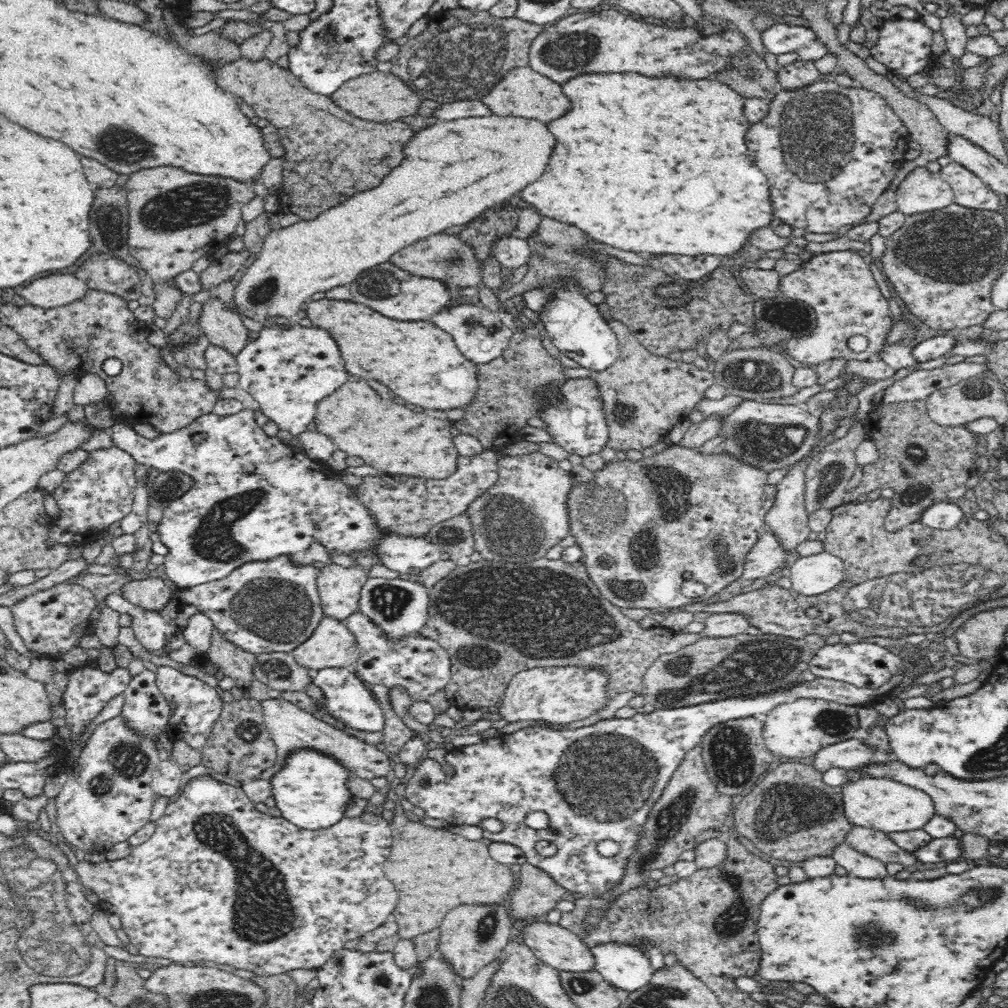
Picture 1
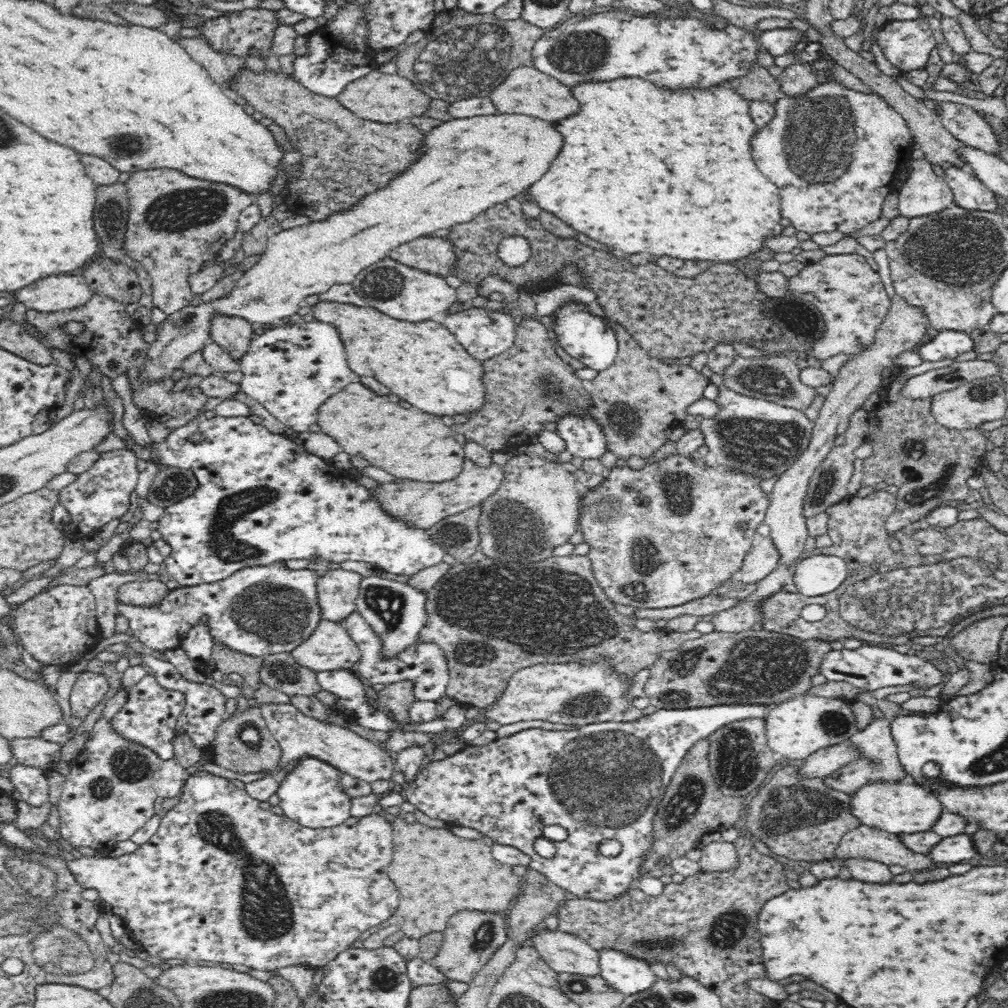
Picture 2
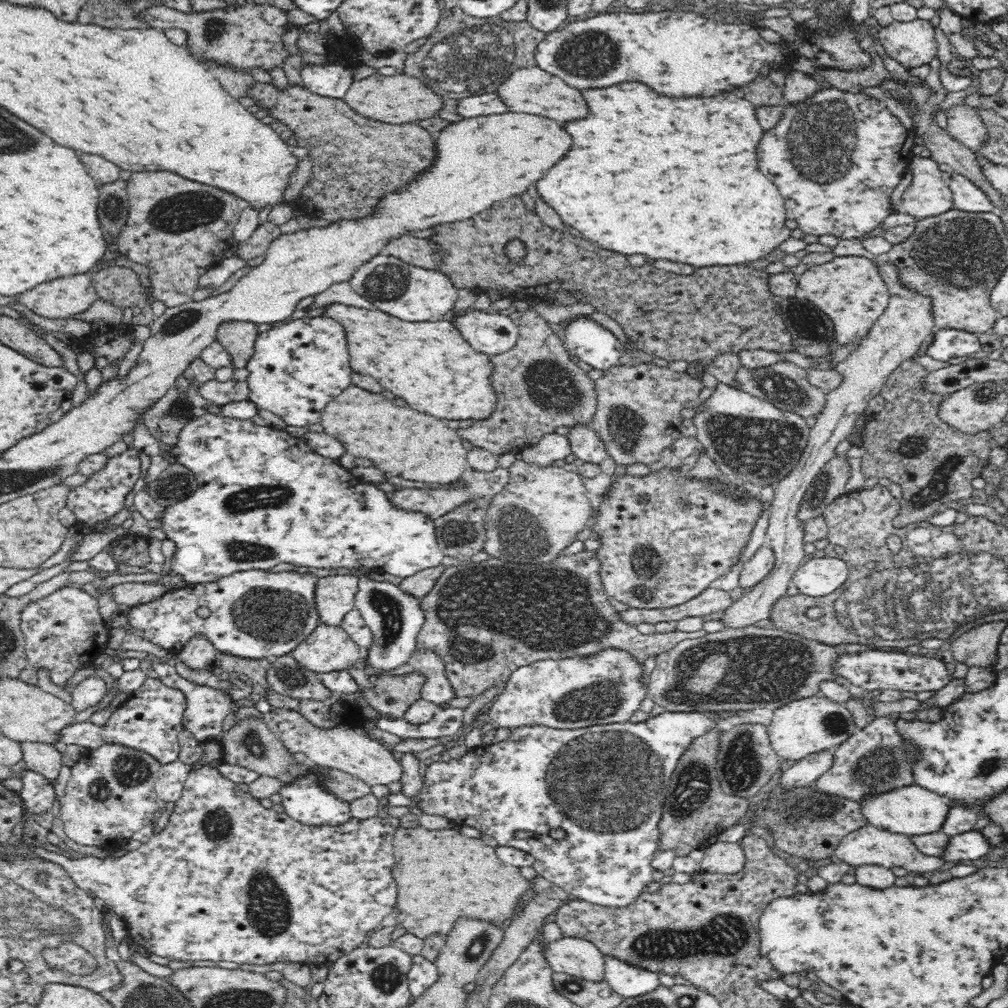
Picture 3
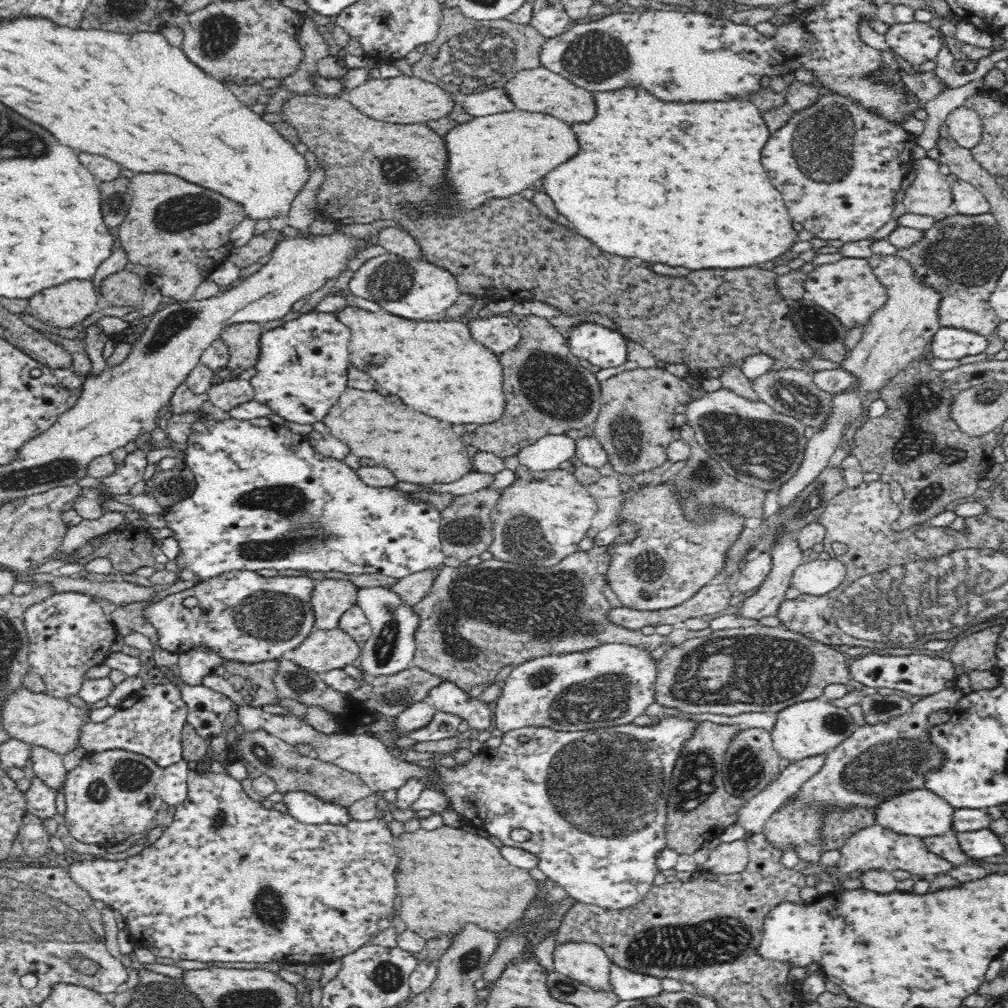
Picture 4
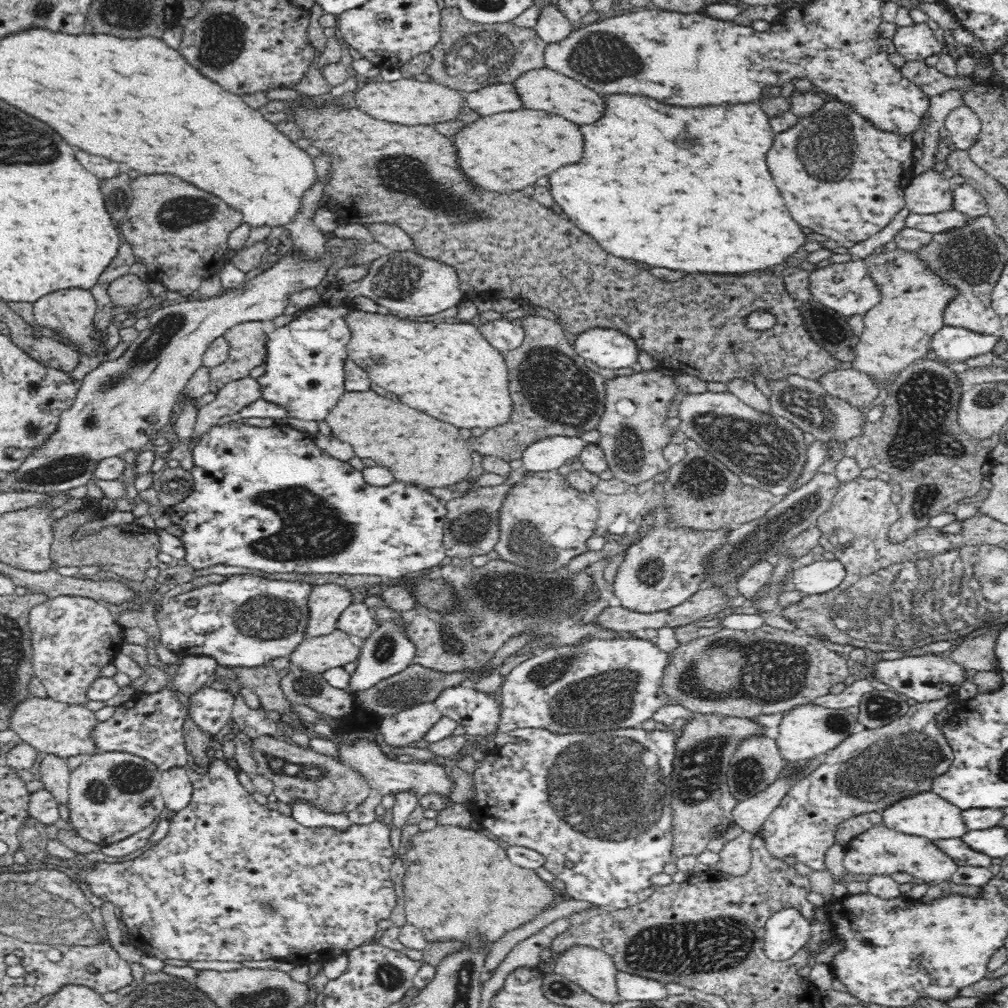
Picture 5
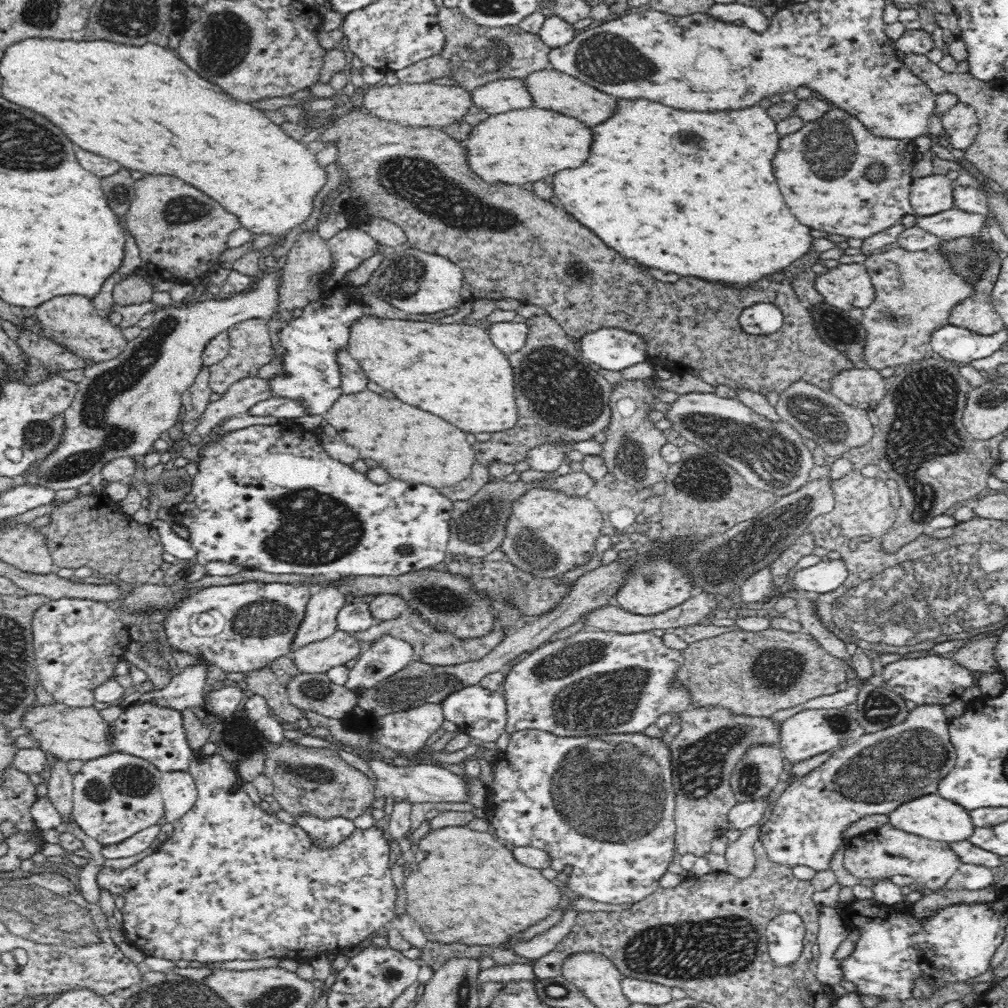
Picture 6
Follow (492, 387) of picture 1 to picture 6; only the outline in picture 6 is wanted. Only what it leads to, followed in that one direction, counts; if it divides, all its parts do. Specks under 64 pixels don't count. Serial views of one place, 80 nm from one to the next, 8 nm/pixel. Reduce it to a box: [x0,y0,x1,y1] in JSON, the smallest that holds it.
[471,314,613,466]

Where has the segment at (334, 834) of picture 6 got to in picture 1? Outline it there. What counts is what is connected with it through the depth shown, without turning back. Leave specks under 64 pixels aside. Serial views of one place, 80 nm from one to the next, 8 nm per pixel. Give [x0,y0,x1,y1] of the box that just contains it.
[272,748,354,830]

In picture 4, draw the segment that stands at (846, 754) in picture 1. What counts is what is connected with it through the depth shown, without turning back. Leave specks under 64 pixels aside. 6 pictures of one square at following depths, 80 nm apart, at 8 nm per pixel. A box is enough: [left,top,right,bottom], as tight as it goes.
[737,755,826,834]

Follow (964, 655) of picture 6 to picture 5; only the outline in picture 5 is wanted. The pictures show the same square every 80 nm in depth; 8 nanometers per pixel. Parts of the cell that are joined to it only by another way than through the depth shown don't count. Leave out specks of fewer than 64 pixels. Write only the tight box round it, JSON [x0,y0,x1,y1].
[948,630,998,673]

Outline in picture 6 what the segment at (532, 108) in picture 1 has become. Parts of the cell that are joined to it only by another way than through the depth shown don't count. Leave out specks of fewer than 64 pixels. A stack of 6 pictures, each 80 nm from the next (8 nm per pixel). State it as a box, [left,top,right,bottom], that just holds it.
[524,69,618,126]

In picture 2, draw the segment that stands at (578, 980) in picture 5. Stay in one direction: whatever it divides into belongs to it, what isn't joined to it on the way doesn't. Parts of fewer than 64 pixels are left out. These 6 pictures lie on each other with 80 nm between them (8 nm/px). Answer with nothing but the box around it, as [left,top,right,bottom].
[528,928,600,975]

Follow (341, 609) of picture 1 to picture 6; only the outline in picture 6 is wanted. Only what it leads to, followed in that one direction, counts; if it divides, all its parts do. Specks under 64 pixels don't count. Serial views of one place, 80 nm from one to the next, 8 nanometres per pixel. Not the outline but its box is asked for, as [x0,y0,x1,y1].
[291,584,351,652]

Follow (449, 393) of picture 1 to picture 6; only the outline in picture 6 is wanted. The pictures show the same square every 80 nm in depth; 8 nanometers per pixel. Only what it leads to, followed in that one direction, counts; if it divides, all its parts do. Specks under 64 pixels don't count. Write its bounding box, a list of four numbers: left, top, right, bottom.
[346,315,518,437]

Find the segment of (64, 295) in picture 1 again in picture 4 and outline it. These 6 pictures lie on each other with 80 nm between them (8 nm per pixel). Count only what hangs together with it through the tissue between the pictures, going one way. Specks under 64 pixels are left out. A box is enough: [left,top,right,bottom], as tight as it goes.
[28,280,98,328]

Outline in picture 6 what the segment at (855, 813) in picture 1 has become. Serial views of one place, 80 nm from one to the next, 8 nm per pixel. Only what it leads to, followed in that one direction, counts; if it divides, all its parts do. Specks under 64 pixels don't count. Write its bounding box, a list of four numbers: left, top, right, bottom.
[887,793,975,843]

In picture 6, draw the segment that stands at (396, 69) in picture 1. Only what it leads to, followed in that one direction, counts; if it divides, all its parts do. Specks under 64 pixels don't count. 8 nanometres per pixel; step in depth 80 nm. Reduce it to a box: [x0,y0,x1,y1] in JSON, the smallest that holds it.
[438,6,551,90]

